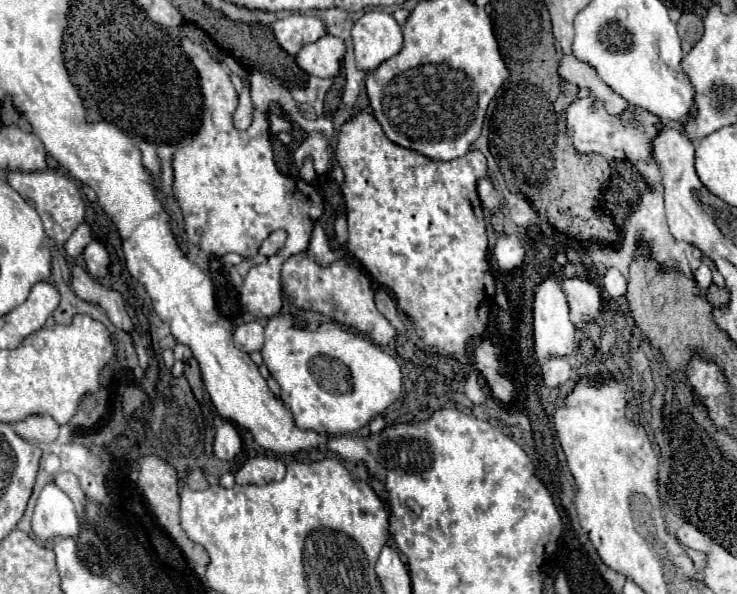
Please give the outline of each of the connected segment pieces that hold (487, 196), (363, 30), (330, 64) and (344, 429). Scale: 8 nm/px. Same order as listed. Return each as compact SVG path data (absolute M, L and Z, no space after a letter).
M482 179L478 183L478 195L480 195L480 201L486 209L490 209L492 213L498 211L498 193L496 193L496 189L492 187L492 183L488 179Z
M368 11L352 27L358 69L372 71L402 49L402 29L390 13Z
M324 35L316 43L304 45L296 55L296 63L310 75L316 77L336 77L340 73L340 63L346 55L346 43L340 37Z
M290 313L274 315L264 327L264 347L262 359L270 375L280 385L280 397L292 411L294 421L300 429L312 429L320 433L354 433L364 427L372 417L384 413L390 403L394 403L402 391L402 373L398 363L384 353L372 339L358 335L338 321L326 321L316 327L316 331L306 331L300 327L298 319Z

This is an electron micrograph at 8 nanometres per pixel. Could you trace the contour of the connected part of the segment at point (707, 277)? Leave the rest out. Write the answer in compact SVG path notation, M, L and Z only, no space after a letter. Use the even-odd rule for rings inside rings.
M704 261L696 271L694 271L694 279L698 281L698 285L702 289L708 289L712 285L712 271L710 271L710 265L708 261Z

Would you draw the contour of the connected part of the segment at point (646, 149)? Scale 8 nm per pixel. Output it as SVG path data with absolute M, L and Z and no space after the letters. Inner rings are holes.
M592 97L576 99L566 109L566 127L572 131L570 139L580 153L596 153L608 157L608 159L634 159L634 161L648 161L652 151L652 139L658 131L660 119L648 111L642 111L640 107L634 107L632 123L622 125L620 117L614 117L606 113L600 101Z

